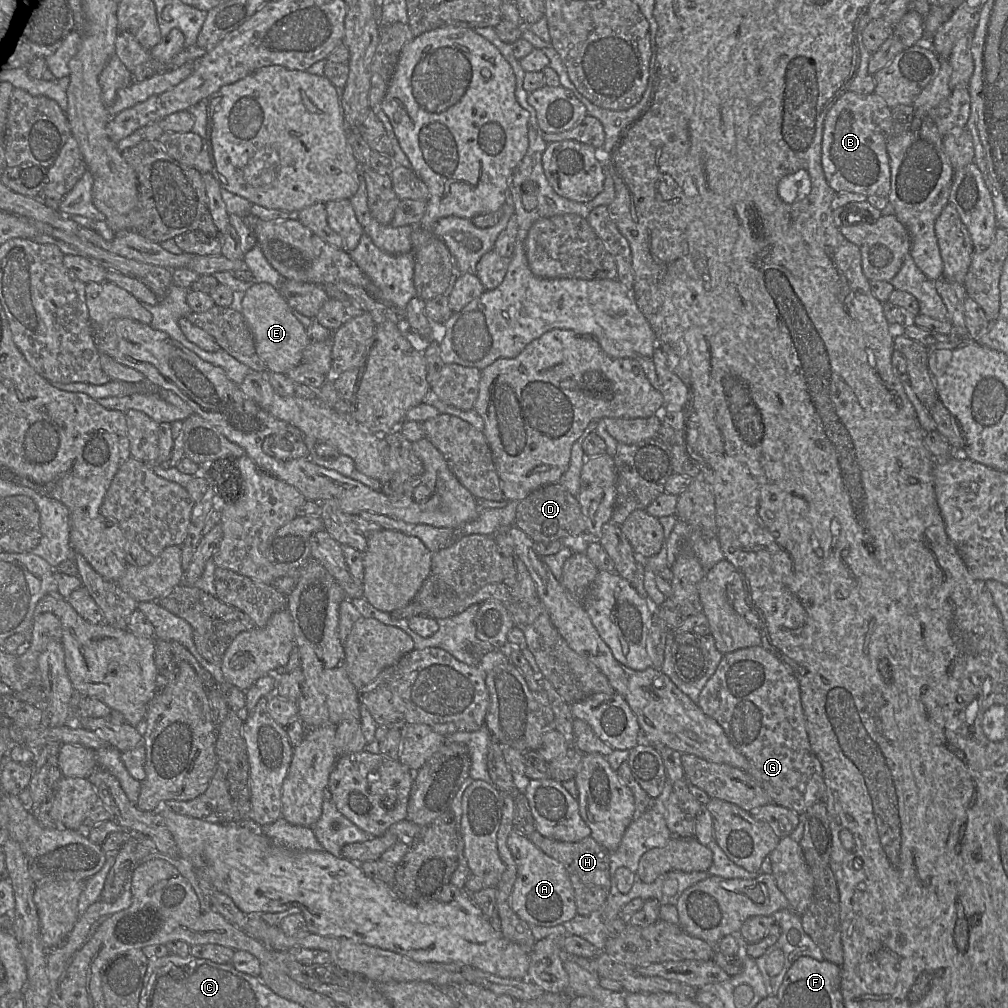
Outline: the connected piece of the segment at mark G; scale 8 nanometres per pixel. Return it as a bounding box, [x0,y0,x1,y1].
[697,645,824,813]

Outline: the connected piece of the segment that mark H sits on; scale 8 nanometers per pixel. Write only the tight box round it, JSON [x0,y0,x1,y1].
[528,830,611,916]

